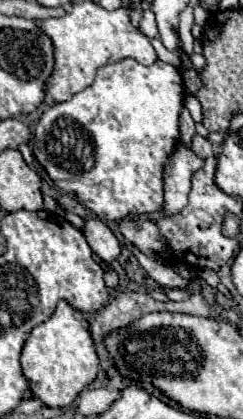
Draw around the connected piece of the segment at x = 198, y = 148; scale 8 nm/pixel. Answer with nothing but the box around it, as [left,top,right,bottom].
[191,135,213,159]

